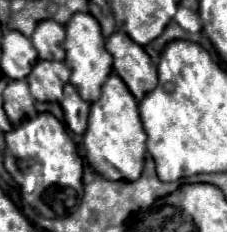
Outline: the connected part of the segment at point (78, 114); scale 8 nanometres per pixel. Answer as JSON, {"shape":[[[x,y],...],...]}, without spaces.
{"shape":[[[67,83],[65,85],[65,99],[61,101],[63,113],[65,113],[65,123],[73,133],[83,133],[87,127],[87,117],[89,117],[89,103],[83,101],[77,93],[77,89]]]}

